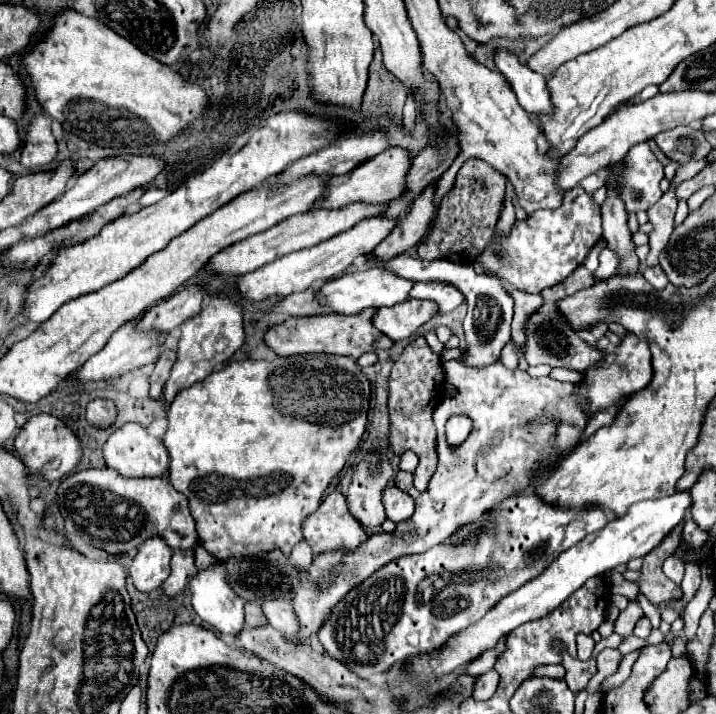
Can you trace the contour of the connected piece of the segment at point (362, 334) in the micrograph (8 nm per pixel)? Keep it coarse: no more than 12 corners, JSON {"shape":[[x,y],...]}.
{"shape":[[376,310],[288,318],[264,344],[278,356],[360,358],[392,340]]}

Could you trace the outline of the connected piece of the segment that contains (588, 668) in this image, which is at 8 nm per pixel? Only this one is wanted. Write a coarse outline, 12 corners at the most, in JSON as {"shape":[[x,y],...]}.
{"shape":[[564,656],[568,688],[586,690],[596,674],[596,658]]}

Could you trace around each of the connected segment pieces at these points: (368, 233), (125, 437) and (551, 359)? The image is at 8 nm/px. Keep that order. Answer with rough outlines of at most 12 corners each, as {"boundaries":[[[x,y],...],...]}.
{"boundaries":[[[362,220],[236,280],[250,302],[344,274],[398,220]],[[136,422],[104,444],[108,468],[130,478],[168,470],[164,444]],[[580,266],[540,292],[526,320],[522,356],[584,372],[604,352],[580,340],[556,306],[598,281]]]}

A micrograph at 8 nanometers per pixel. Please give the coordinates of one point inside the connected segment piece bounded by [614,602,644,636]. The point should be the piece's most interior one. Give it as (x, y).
(625, 622)

